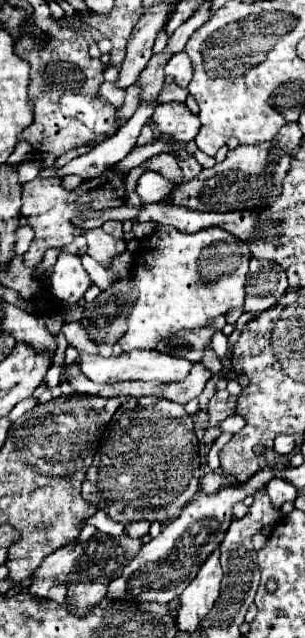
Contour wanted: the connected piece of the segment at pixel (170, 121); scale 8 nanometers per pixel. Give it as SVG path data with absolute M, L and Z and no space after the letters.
M160 103L154 109L152 123L158 131L172 141L192 141L200 129L200 119L182 103Z

